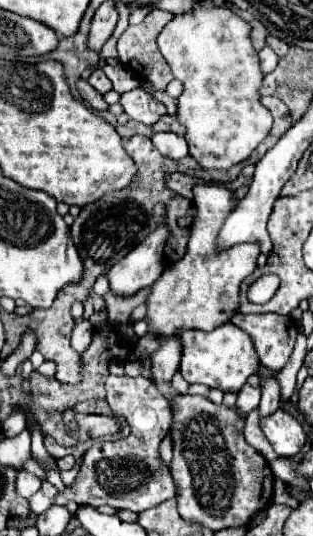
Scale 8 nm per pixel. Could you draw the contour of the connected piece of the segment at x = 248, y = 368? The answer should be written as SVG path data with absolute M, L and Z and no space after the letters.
M224 323L214 331L182 331L184 355L180 363L180 373L188 383L202 383L210 389L220 389L224 393L238 393L246 379L254 375L260 367L260 359L256 355L254 343L248 333L240 331L232 323Z

